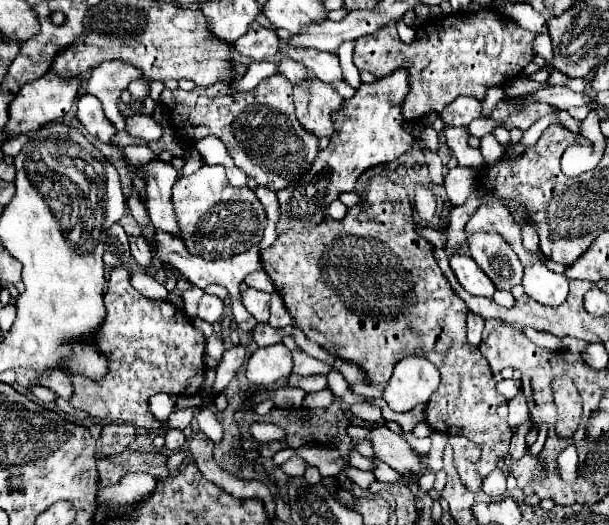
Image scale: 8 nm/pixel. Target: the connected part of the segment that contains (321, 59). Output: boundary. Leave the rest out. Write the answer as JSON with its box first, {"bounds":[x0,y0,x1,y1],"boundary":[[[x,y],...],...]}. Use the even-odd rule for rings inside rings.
{"bounds":[280,39,354,99],"boundary":[[[280,39],[280,51],[288,53],[290,59],[300,61],[308,69],[308,73],[312,73],[314,77],[320,77],[326,83],[332,81],[336,85],[336,91],[344,99],[354,95],[354,89],[342,81],[342,71],[340,71],[340,63],[338,63],[336,53],[322,53],[318,49],[288,49],[284,43],[286,41]]]}

